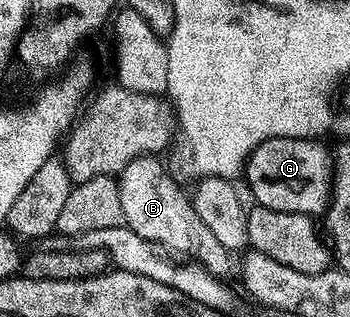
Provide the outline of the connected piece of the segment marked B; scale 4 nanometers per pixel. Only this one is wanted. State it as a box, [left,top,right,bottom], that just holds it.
[118,155,233,275]

